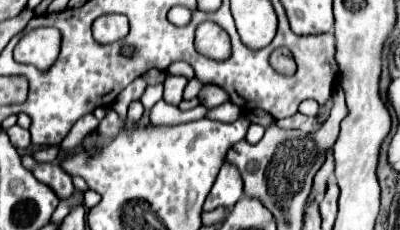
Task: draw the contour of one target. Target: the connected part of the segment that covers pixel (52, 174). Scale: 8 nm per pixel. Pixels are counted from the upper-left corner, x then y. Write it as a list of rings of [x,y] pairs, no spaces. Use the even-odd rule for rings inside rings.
[[[31,155],[21,157],[23,165],[27,165],[27,169],[45,185],[49,185],[59,199],[69,199],[75,195],[75,187],[71,183],[71,175],[65,173],[57,163],[39,163],[35,161]]]

